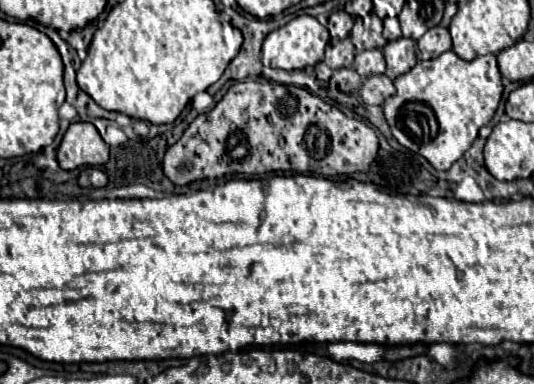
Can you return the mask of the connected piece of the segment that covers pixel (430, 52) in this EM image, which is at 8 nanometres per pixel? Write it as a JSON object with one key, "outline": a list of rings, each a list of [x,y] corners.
{"outline":[[[433,27],[417,41],[417,45],[421,51],[421,59],[435,59],[451,49],[451,37],[445,27]]]}

